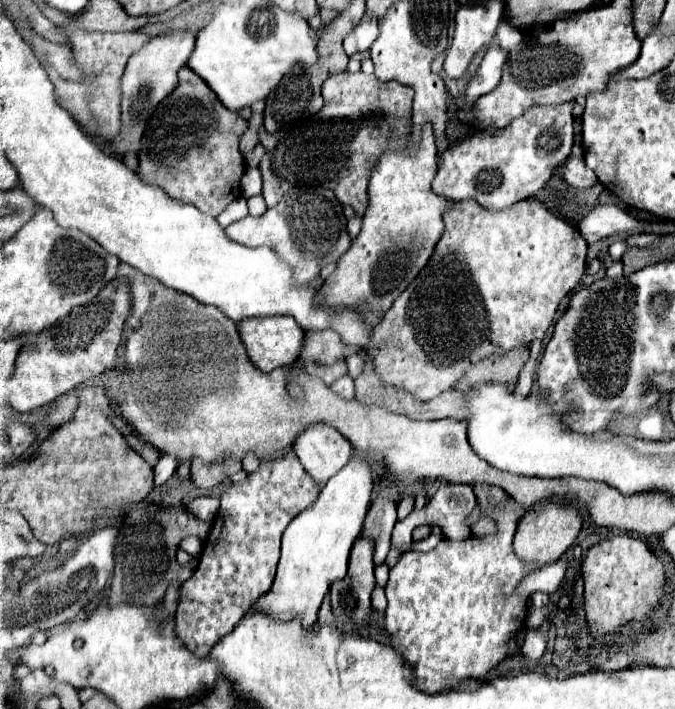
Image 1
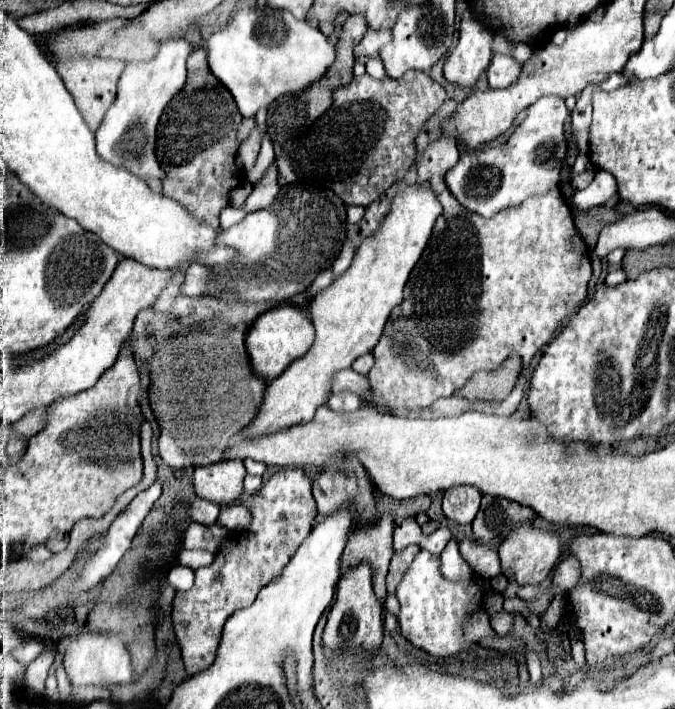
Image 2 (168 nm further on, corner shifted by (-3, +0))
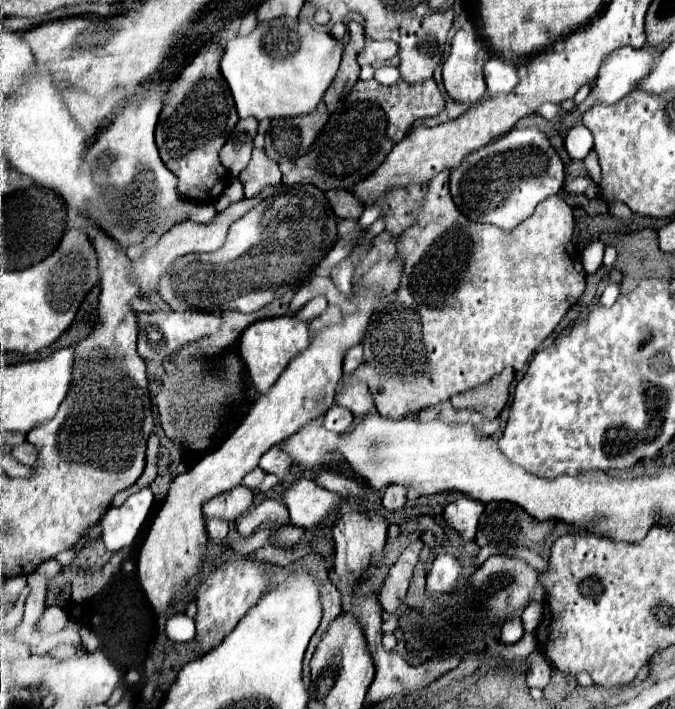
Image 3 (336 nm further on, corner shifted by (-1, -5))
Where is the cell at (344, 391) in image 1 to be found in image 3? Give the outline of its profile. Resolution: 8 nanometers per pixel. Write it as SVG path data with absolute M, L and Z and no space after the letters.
M332 406L326 414L324 414L324 426L332 432L346 432L350 430L354 422L354 414L346 408L340 408L340 406Z

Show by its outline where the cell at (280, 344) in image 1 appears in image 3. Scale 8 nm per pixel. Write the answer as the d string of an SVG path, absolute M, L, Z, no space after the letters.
M278 316L278 318L266 318L254 322L250 328L244 330L238 346L238 354L248 370L248 376L252 384L264 394L274 386L274 382L280 378L288 362L300 354L310 344L310 330L308 324L294 316Z

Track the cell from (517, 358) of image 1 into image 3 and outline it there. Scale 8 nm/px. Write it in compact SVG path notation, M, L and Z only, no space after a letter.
M508 366L502 370L502 374L498 374L490 382L484 382L464 394L458 394L450 402L456 408L472 408L484 414L486 418L496 418L508 402L512 380L514 380L514 368Z

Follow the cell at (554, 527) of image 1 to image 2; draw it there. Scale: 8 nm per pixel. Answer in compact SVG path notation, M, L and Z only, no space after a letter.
M530 525L516 527L500 545L498 557L502 563L502 575L510 581L516 581L518 585L538 585L542 583L550 571L556 567L558 559L562 555L562 543L560 537L554 533L548 533L544 529L536 529Z

